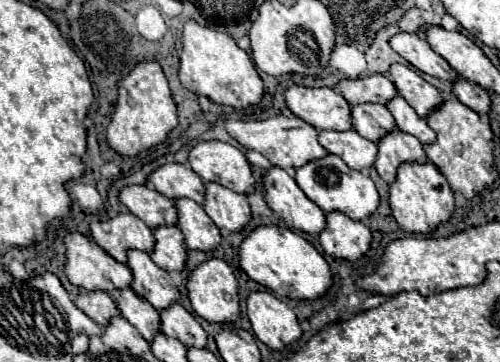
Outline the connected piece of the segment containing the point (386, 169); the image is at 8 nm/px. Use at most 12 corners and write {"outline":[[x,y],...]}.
{"outline":[[387,132],[373,166],[387,184],[401,162],[425,162],[415,136]]}

